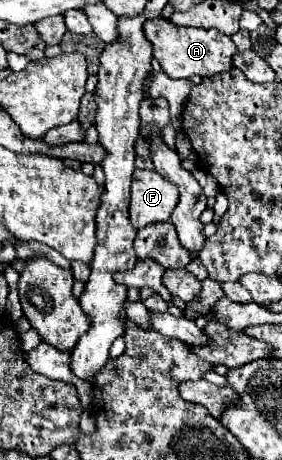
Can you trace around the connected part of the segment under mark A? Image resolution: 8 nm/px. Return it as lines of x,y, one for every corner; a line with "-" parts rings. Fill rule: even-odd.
165,18
147,20
143,24
143,30
149,42
153,44
153,56
171,78
191,78
195,74
205,78
205,76
229,72
229,68
233,68
233,54
237,52
237,48
229,36
217,30
181,28
171,24
171,20
165,20

